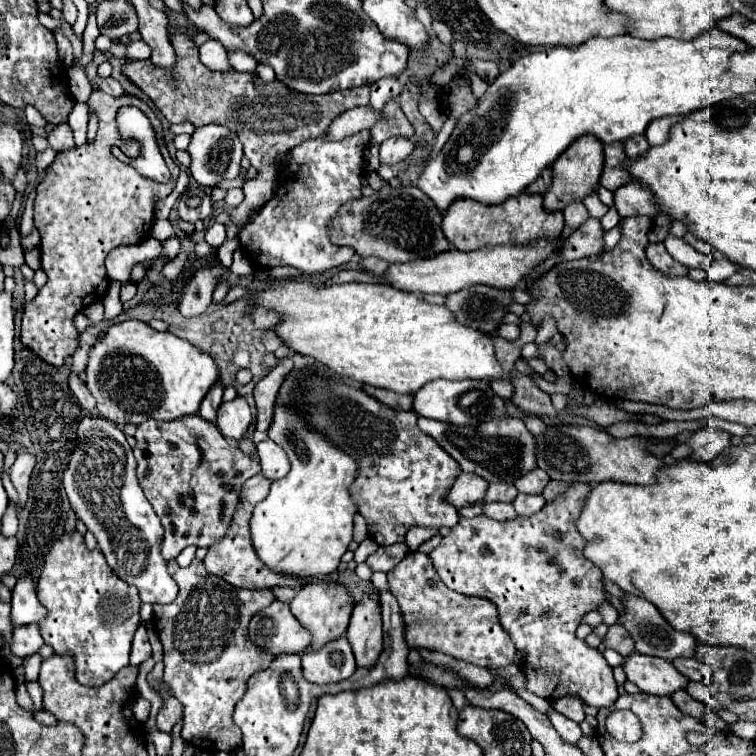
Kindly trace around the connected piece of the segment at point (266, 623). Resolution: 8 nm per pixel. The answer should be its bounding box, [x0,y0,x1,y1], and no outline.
[248,600,312,656]

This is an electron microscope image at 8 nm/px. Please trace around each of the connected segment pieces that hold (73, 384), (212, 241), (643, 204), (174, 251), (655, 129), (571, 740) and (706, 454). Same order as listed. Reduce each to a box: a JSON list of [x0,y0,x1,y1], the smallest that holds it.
[[68,370,96,412],[206,224,226,252],[614,182,658,218],[161,236,180,261],[646,116,682,146],[546,708,583,744],[686,426,732,464]]

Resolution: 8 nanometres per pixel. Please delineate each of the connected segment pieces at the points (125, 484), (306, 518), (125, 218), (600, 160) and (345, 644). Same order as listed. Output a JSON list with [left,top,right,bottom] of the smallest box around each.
[[62,416,178,604],[250,406,358,576],[20,92,180,368],[544,134,604,212],[302,636,356,684]]

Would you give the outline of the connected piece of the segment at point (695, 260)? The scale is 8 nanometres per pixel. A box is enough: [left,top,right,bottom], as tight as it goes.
[664,234,710,268]

